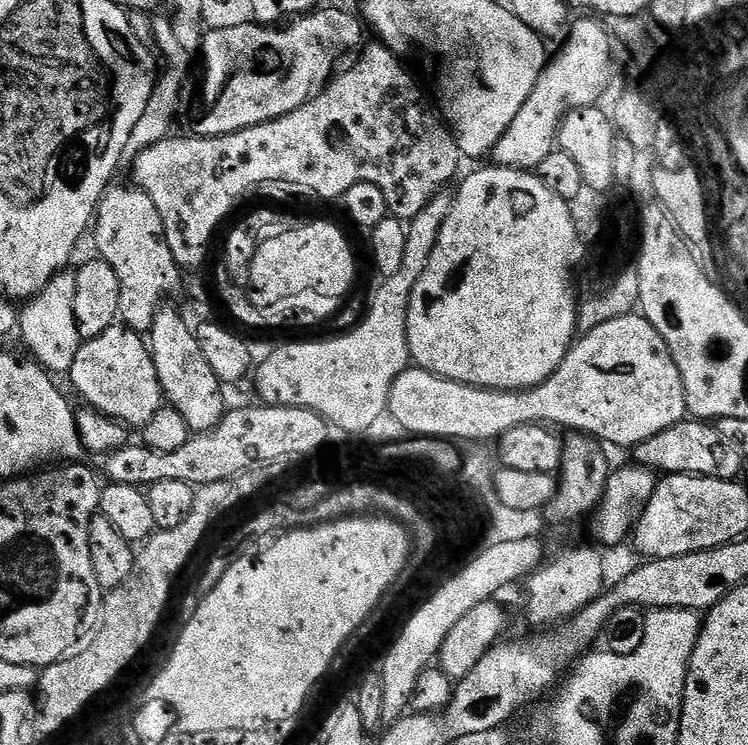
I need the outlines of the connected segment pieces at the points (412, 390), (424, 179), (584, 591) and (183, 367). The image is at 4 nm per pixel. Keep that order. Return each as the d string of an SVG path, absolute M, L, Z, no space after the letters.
M631 314L614 318L610 322L603 322L596 329L592 329L589 333L581 335L573 343L572 349L566 354L562 366L558 366L558 370L554 370L554 374L550 374L550 378L546 382L542 382L537 388L526 388L523 392L497 392L490 388L478 388L475 384L459 384L453 380L436 376L432 372L427 372L425 368L409 367L407 372L403 372L397 378L394 386L390 390L388 412L402 424L405 433L411 434L413 437L441 437L453 442L466 439L492 442L504 436L506 430L514 430L523 424L542 424L545 426L557 426L556 424L561 424L562 427L568 428L567 430L586 432L589 436L595 436L597 440L603 442L605 445L611 446L611 444L617 444L620 448L632 450L635 449L636 445L646 442L646 438L654 438L654 434L662 434L662 430L679 424L681 420L685 419L688 407L686 406L686 394L684 393L682 374L674 362L672 351L668 349L666 342L662 338L662 334L658 334L656 327L643 314Z
M375 43L376 44L370 45L369 48L361 54L360 61L358 61L357 64L350 65L341 76L340 73L333 75L323 91L313 95L302 107L296 108L290 114L280 116L276 120L268 120L264 124L255 124L252 128L243 128L240 132L226 134L225 136L193 136L191 134L175 136L175 134L172 134L162 142L150 146L146 150L142 150L142 154L138 154L138 158L131 161L131 183L135 185L135 187L141 188L150 198L150 202L154 202L154 206L158 210L158 214L164 223L164 241L170 246L170 254L174 254L176 265L181 270L200 270L196 268L202 267L204 259L208 256L208 243L211 242L212 235L216 232L216 227L231 214L232 207L234 207L251 188L256 188L259 184L293 184L294 187L305 188L306 191L313 192L314 195L321 196L324 200L336 201L339 201L348 193L350 186L376 184L378 190L382 190L382 194L386 194L389 213L391 213L395 219L407 222L413 220L418 214L418 210L422 210L422 206L426 206L439 192L445 191L445 189L449 187L448 183L450 183L452 179L454 179L453 181L457 179L456 171L460 168L462 157L460 148L456 145L455 136L453 136L451 131L446 127L443 119L441 119L435 111L433 111L434 113L428 112L427 106L420 101L420 92L416 89L416 84L412 81L411 74L400 65L401 57L383 43Z
M568 548L556 557L540 565L531 576L527 577L528 584L528 620L532 626L555 626L576 612L581 612L590 602L597 600L605 591L604 585L604 560L592 548Z
M161 307L150 329L150 351L163 399L186 418L189 429L193 433L208 432L218 426L226 411L225 389L214 370L210 370L210 362L202 358L202 346L198 346L193 325L188 325L174 309Z

